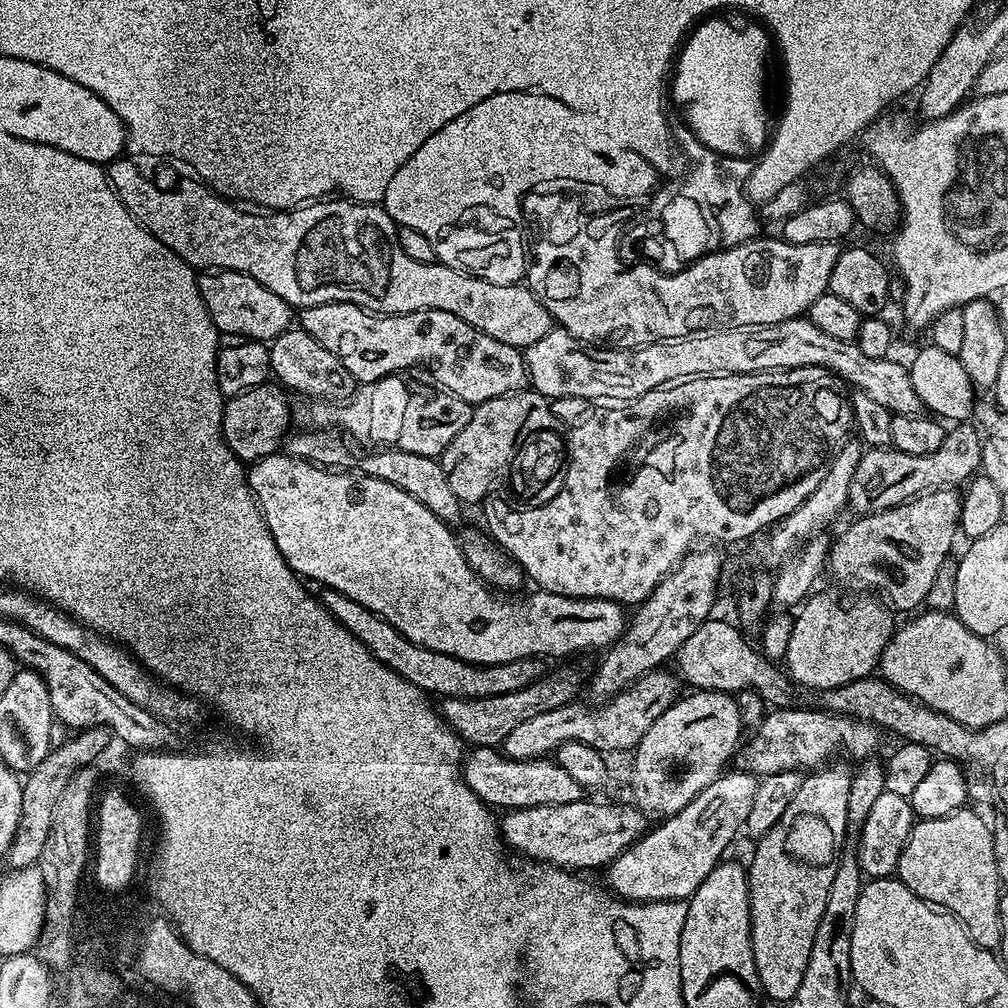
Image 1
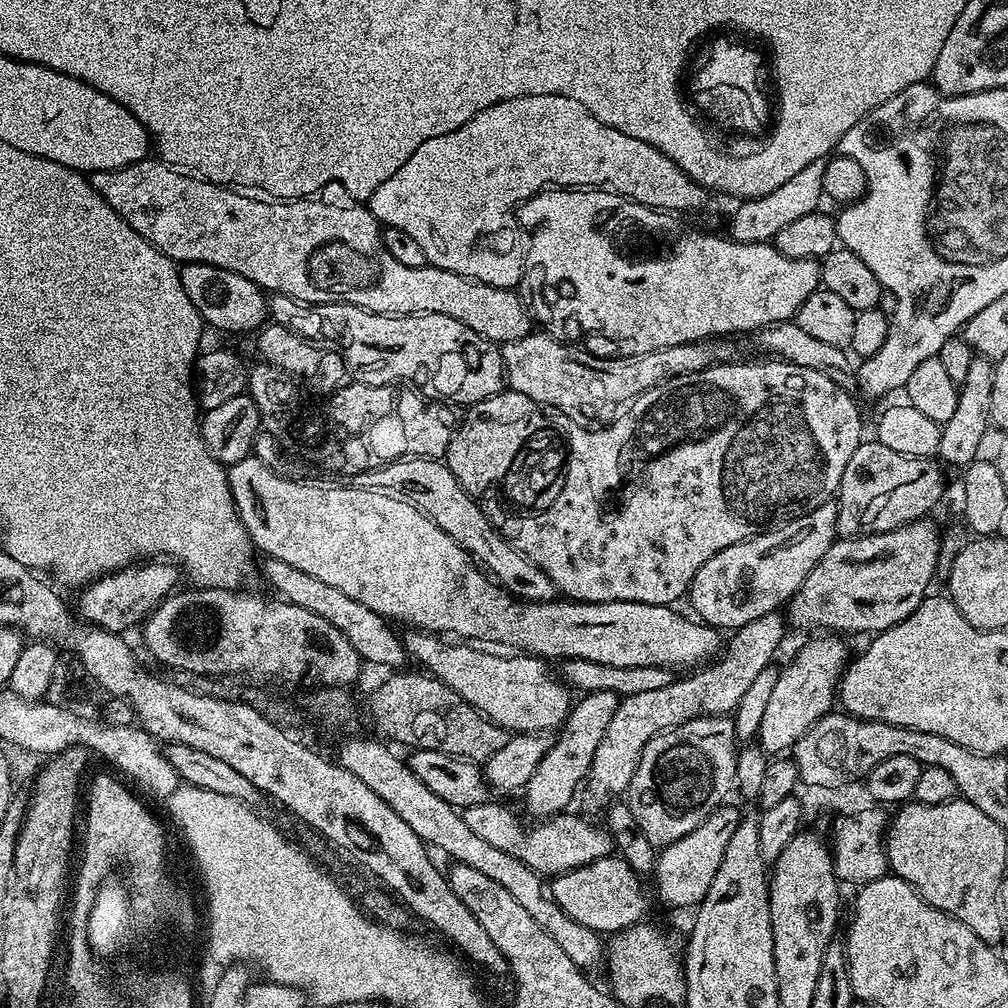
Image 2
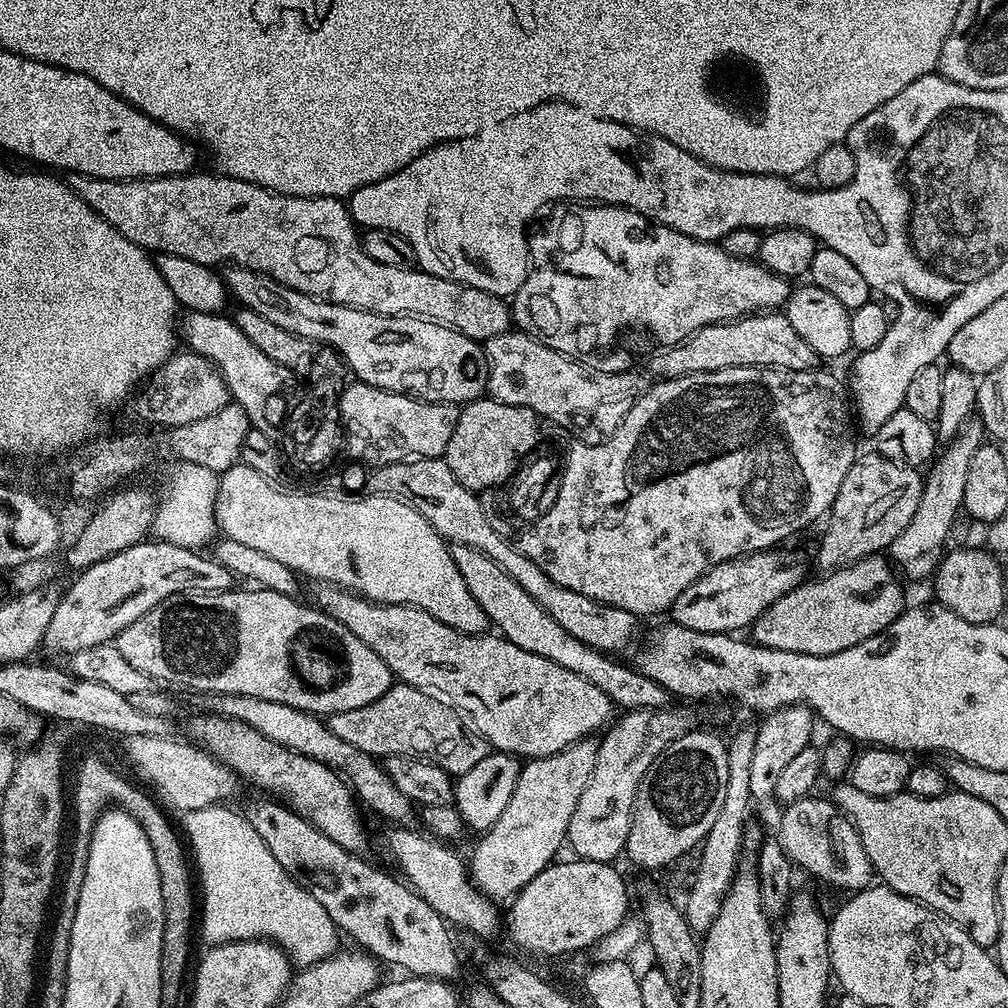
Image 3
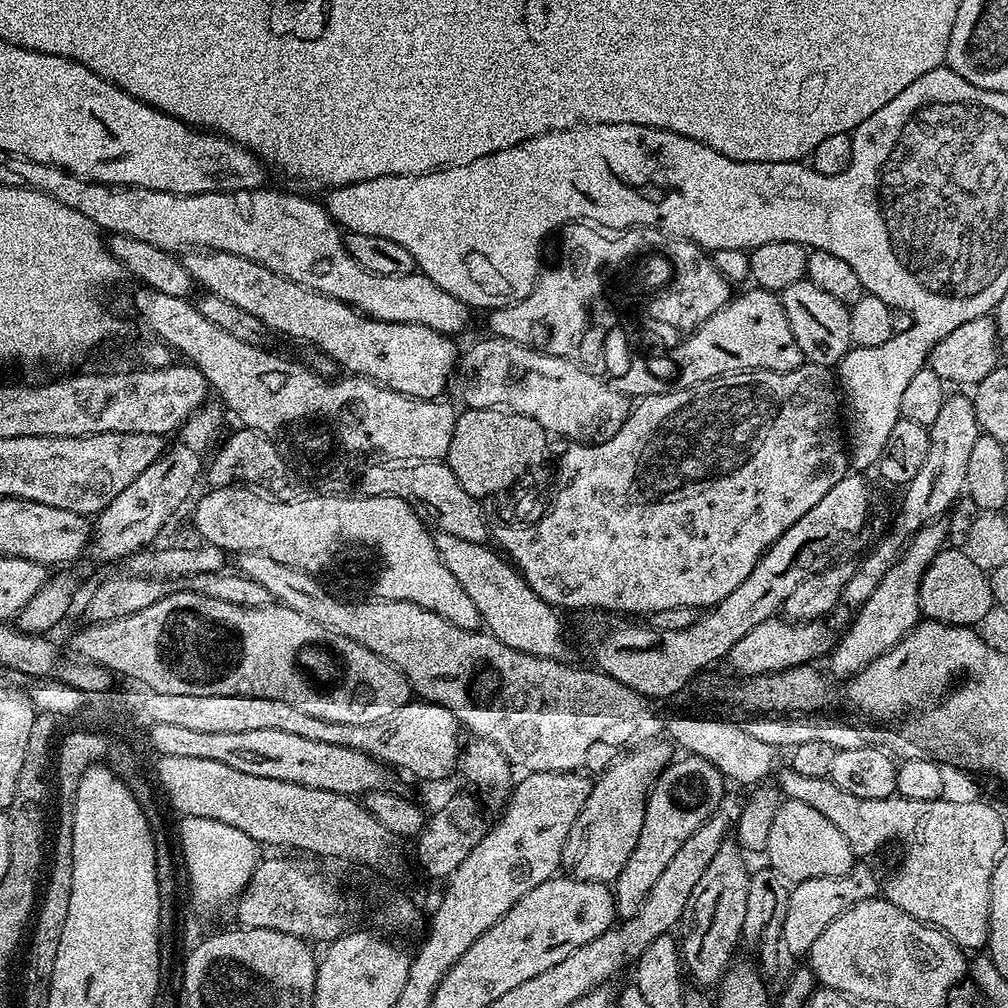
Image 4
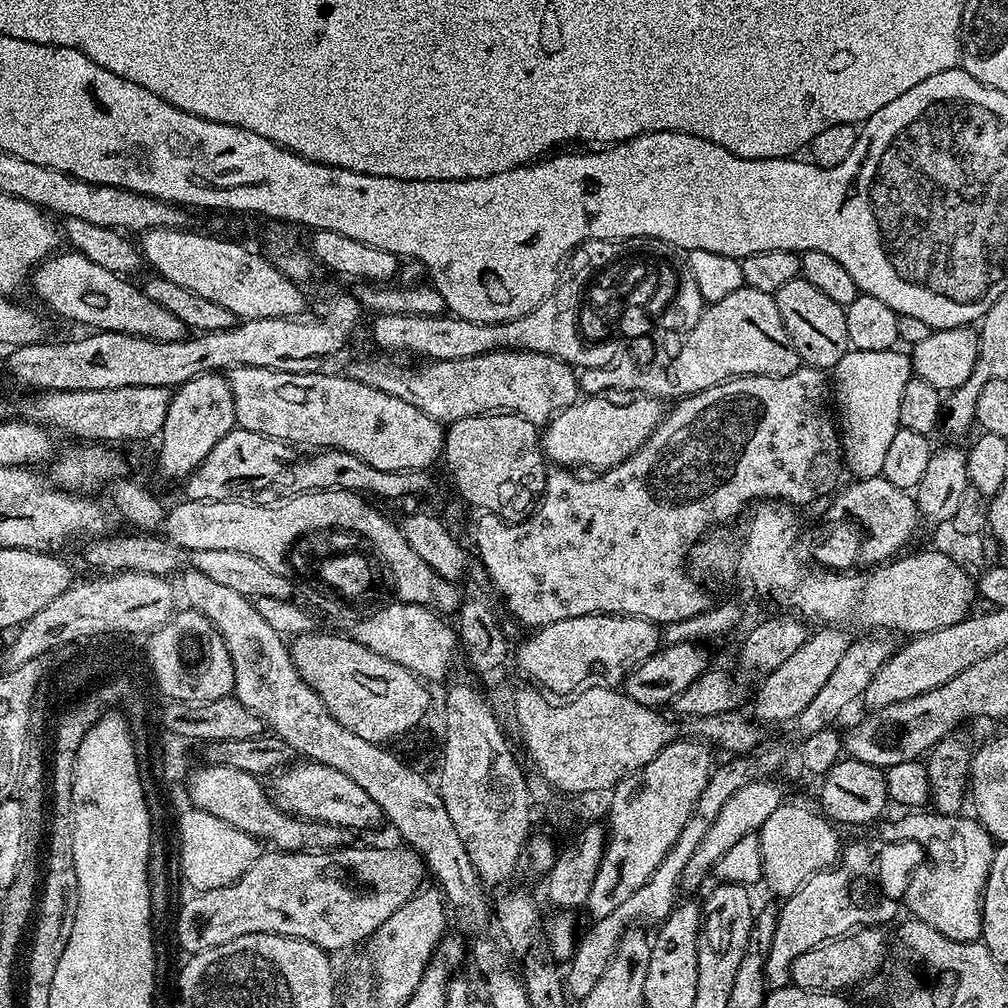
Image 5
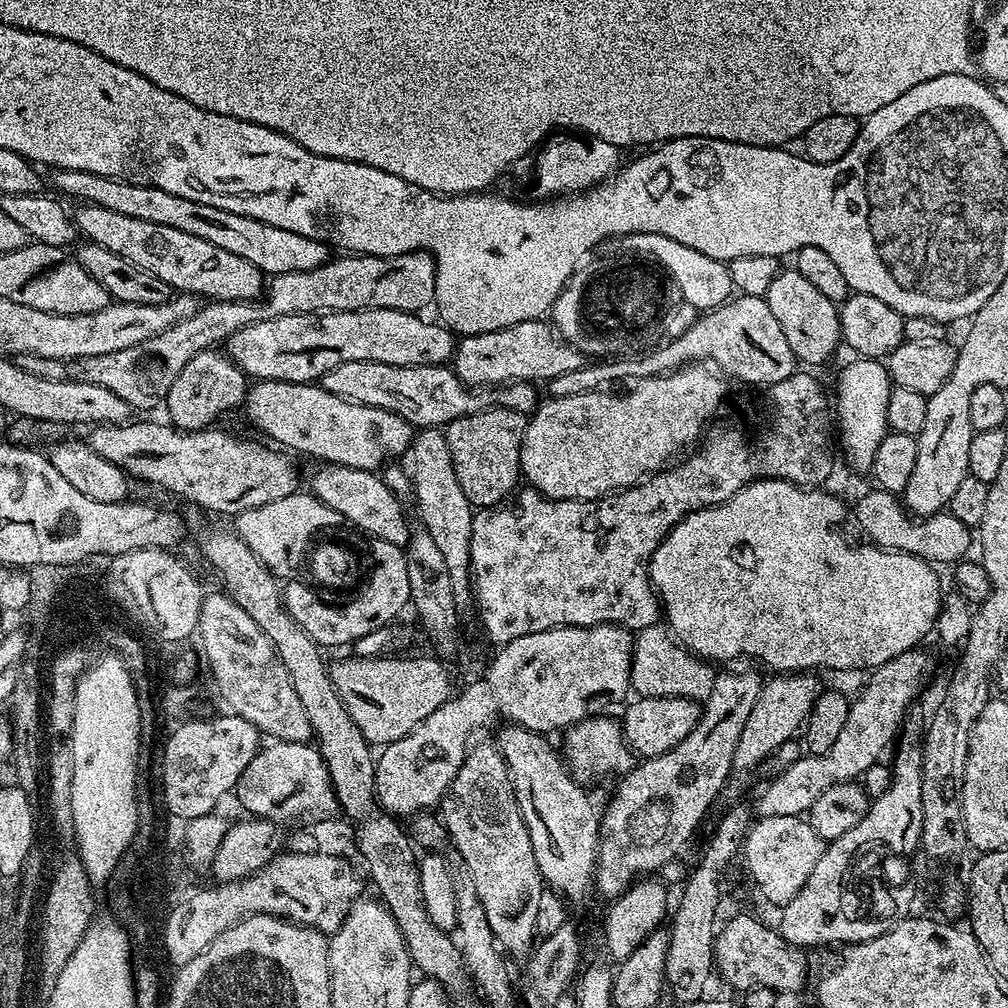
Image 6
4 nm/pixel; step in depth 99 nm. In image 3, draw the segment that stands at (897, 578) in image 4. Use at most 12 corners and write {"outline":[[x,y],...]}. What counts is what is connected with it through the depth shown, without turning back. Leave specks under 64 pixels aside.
{"outline":[[971,418],[923,481],[914,518],[890,547],[905,581],[935,573],[964,506],[974,450]]}

